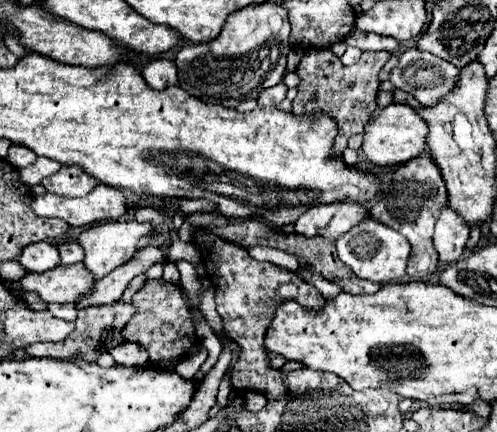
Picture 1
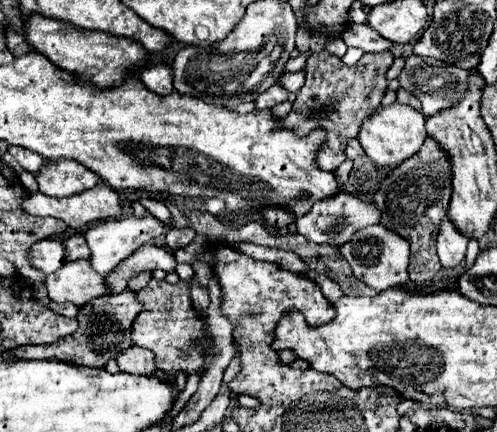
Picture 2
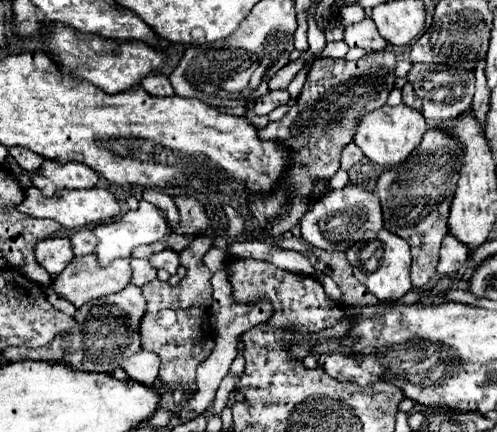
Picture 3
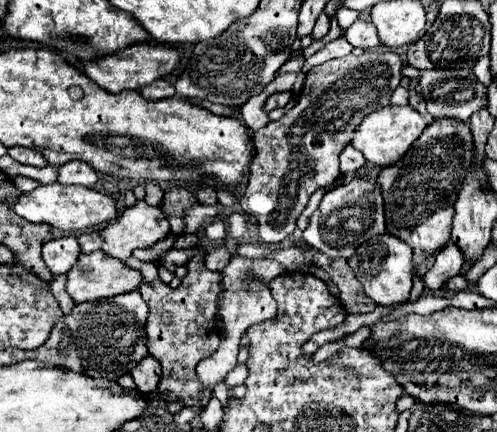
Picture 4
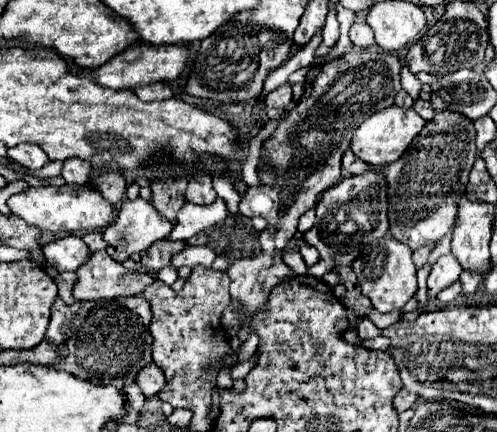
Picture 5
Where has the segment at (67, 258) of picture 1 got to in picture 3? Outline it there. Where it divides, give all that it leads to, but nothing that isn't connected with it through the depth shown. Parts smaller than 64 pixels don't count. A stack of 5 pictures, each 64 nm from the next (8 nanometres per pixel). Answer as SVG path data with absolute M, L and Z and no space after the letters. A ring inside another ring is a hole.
M78 230L72 234L72 248L74 248L74 254L76 256L82 256L82 254L92 254L94 248L96 248L96 236L92 234L92 230Z

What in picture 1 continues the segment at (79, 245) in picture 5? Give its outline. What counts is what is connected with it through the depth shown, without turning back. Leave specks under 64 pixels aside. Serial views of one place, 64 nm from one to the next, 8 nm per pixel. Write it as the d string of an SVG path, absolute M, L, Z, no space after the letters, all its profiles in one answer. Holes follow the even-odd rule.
M36 242L24 248L18 262L30 272L48 272L60 264L60 252L52 242Z

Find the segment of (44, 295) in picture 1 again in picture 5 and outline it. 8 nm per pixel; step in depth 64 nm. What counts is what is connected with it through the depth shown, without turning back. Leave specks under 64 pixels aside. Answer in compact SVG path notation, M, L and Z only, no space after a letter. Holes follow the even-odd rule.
M104 250L94 252L88 264L78 270L78 284L74 288L76 300L110 300L118 296L138 296L154 278L148 272L126 270L112 260Z

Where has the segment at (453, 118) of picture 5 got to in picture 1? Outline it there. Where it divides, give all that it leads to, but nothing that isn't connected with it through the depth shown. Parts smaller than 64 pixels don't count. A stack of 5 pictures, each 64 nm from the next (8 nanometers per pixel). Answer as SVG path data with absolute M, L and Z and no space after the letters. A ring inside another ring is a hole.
M424 150L416 158L398 166L390 180L390 186L382 188L378 198L380 200L370 210L372 218L408 238L412 252L408 258L406 272L412 280L426 280L430 274L438 270L438 252L432 244L432 236L440 210L444 208L444 204L448 204L448 190L440 174L440 168L432 160L432 154Z

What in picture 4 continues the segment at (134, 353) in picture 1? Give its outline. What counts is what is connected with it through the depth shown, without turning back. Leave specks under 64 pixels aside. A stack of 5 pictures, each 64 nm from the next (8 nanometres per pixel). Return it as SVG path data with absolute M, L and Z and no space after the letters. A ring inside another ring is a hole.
M146 356L146 360L142 360L134 370L132 370L132 378L138 386L138 390L142 394L150 394L158 388L158 382L160 382L160 376L162 376L162 370L160 370L160 364L156 362L156 358L152 356Z

